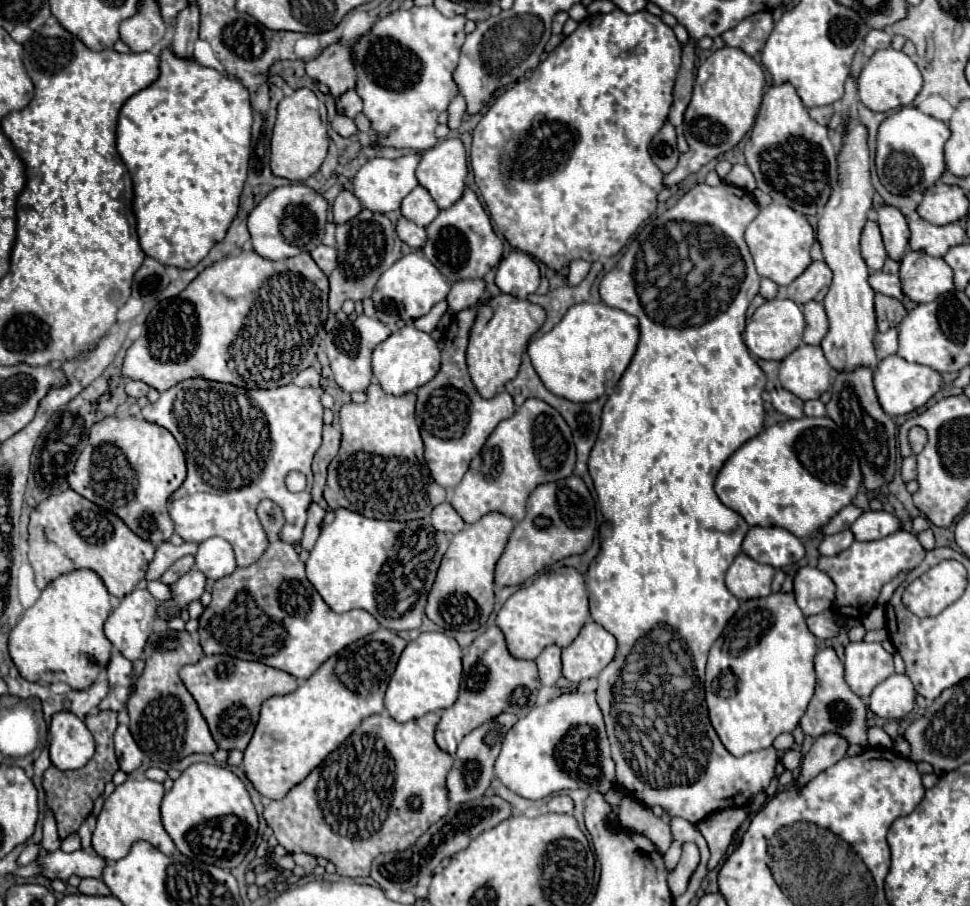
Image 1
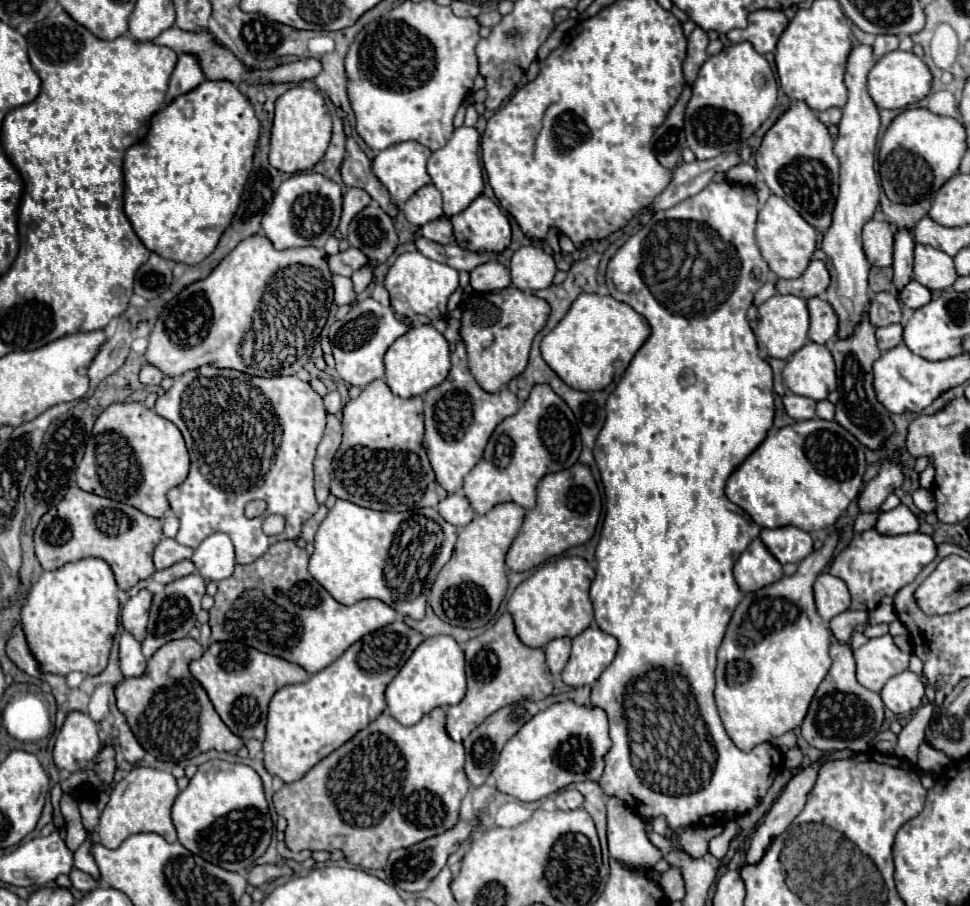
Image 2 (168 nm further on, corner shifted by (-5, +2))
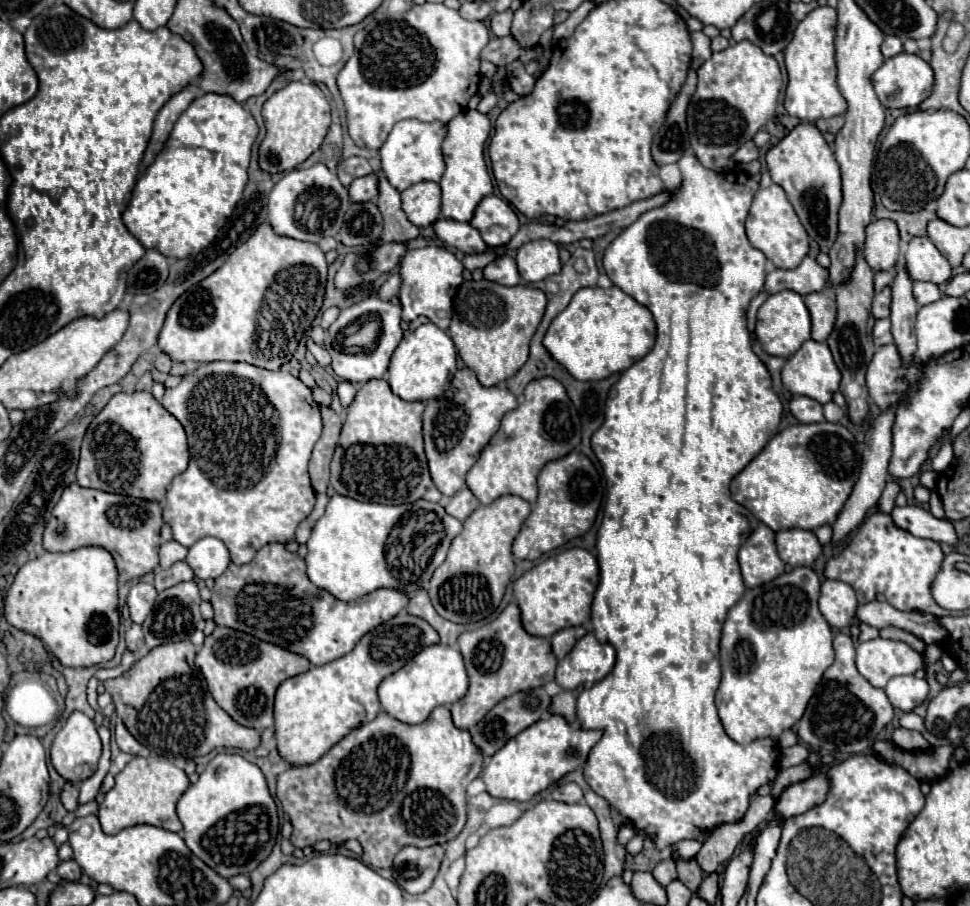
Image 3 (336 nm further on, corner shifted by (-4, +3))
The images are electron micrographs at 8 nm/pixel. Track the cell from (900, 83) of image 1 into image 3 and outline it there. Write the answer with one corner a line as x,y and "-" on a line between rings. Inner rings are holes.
901,52
893,58
887,58
883,62
883,66
879,70
875,70
871,80
873,80
873,88
877,92
877,98
885,108
915,108
919,102
923,102
931,94
933,70
917,54

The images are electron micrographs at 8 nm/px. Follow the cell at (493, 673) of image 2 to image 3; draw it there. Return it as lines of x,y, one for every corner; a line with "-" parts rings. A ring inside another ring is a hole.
511,602
493,622
459,636
459,648
465,658
467,674
469,674
469,692
451,706
453,724
461,730
469,730
485,714
499,704
503,698
513,696
523,690
539,688
547,680
555,678
557,660
549,650
549,642
545,638
529,636
519,620
519,608

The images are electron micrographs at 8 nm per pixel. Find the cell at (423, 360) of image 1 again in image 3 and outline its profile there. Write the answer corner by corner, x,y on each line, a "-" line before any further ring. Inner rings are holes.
425,322
413,330
405,330
403,340
391,356
389,364
389,386
393,394
403,400
429,400
441,396
457,370
457,350
447,332
437,328
433,322

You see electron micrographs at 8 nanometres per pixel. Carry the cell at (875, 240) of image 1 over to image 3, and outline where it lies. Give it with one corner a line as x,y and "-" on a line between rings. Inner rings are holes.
873,220
867,228
865,228
865,248
863,248
863,256
865,262
871,266
871,270
891,270
897,262
899,256
899,230
897,224
893,220

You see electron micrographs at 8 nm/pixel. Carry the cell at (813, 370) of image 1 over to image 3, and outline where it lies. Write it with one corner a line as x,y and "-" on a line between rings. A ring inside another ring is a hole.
807,340
785,364
783,386
791,394
809,396
821,404
829,402
839,388
841,374
825,342

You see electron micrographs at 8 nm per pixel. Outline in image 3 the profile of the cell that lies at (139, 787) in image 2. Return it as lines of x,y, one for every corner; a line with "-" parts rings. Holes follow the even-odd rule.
133,758
117,776
115,786
105,794
105,800
99,806
99,822
105,834
117,834
125,828
137,824
151,824
169,832
181,832
181,822
175,812
179,796
187,790
189,780
181,768
169,764
169,760
153,758

